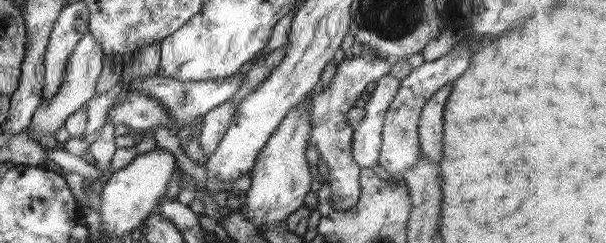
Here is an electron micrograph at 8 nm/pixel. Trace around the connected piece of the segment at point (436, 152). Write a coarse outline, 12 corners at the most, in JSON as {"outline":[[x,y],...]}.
{"outline":[[452,83],[436,91],[421,111],[421,155],[441,161],[443,113]]}

